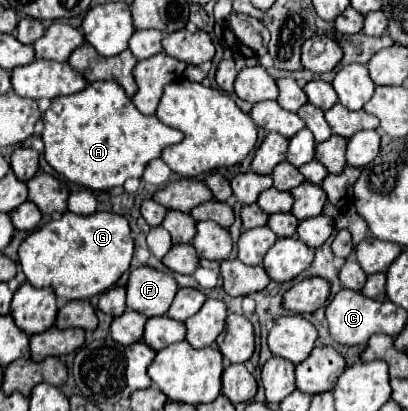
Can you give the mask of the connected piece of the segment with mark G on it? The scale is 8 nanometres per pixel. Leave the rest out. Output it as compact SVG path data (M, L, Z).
M65 212L59 220L31 232L19 246L19 264L35 288L49 286L57 298L83 300L101 294L115 284L131 266L133 234L127 218L113 212L79 216Z

